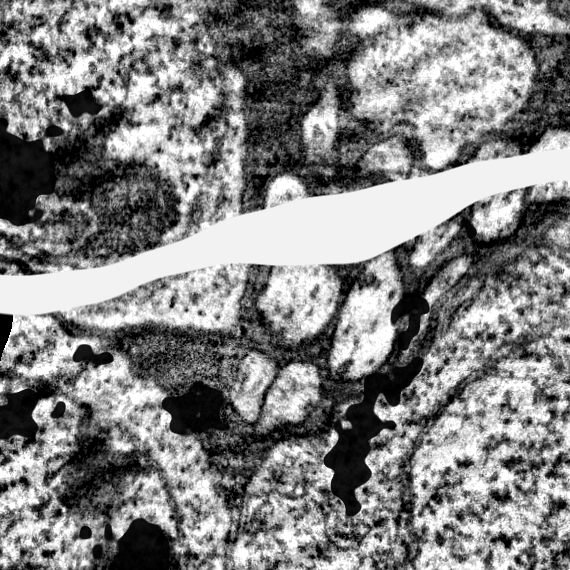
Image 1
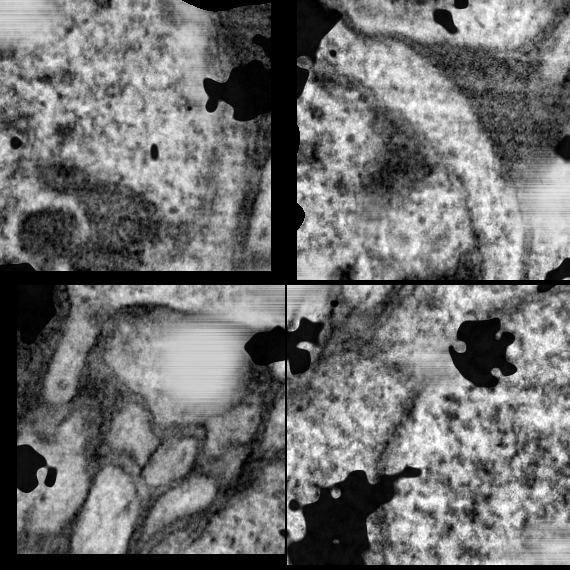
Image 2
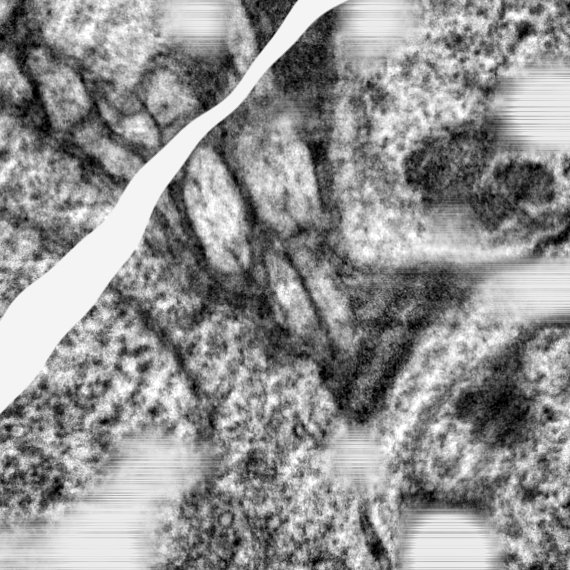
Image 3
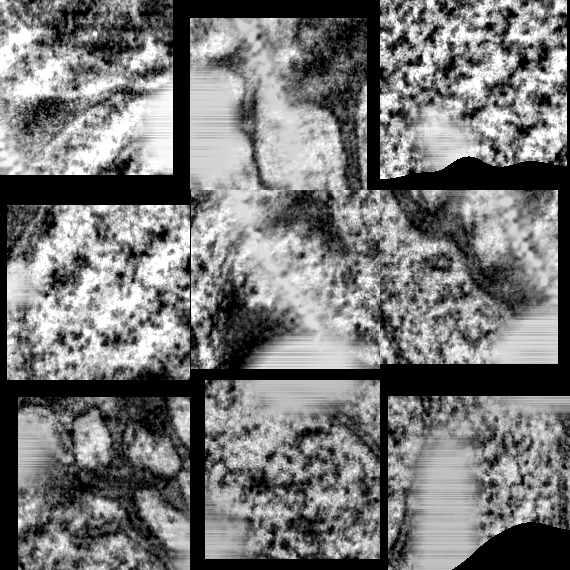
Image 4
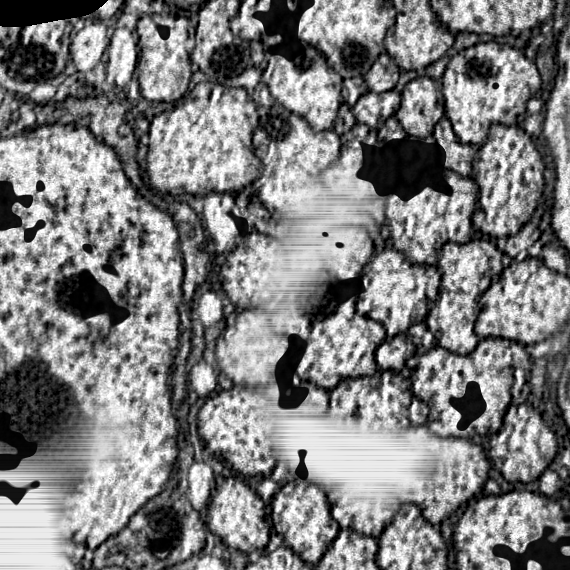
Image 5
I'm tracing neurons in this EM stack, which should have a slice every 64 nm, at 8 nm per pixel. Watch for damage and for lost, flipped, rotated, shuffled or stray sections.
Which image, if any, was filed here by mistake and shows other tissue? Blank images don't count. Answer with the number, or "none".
5

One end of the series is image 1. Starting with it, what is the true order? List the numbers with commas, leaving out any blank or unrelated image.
1, 3, 2, 4

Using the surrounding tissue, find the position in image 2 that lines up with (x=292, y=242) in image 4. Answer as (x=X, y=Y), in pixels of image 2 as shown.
(x=420, y=188)

